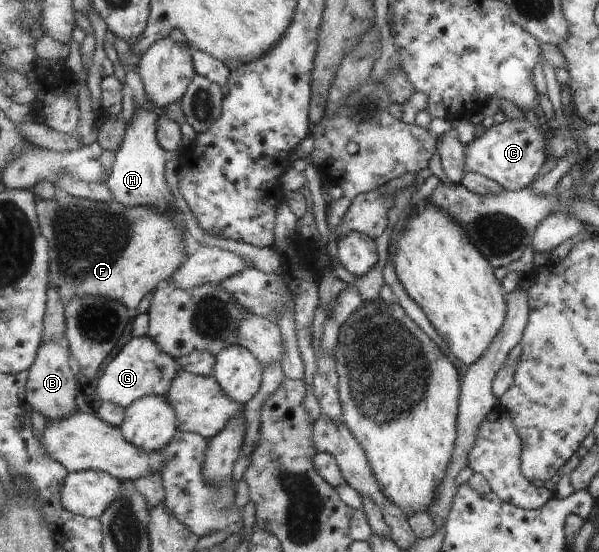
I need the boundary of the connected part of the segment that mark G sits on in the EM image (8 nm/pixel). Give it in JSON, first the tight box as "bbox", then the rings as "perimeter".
{"bbox":[94,337,180,410],"perimeter":[[[133,337],[106,366],[104,374],[94,388],[94,393],[103,403],[118,404],[126,410],[142,398],[166,396],[180,369],[177,360],[162,351],[152,338]]]}

